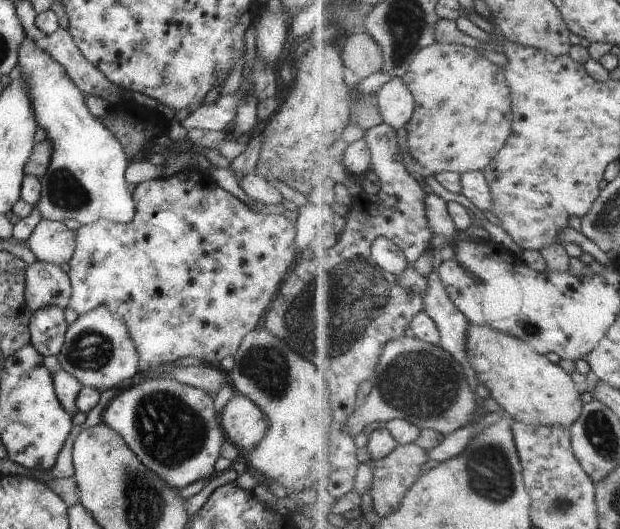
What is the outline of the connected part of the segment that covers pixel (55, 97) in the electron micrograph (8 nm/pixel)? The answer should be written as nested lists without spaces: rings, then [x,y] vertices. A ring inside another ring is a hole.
[[[25,35],[19,43],[16,64],[26,86],[32,116],[38,128],[45,130],[52,146],[47,168],[38,178],[40,193],[36,207],[40,217],[50,221],[72,218],[81,225],[99,219],[129,222],[136,208],[124,179],[127,158],[119,141],[89,114],[82,92],[38,42]]]

